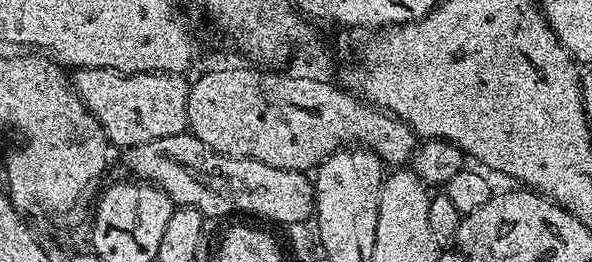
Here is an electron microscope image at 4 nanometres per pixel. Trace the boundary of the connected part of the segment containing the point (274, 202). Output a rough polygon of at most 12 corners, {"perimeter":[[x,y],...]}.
{"perimeter":[[195,133],[133,142],[176,207],[300,225],[305,172],[219,155]]}

